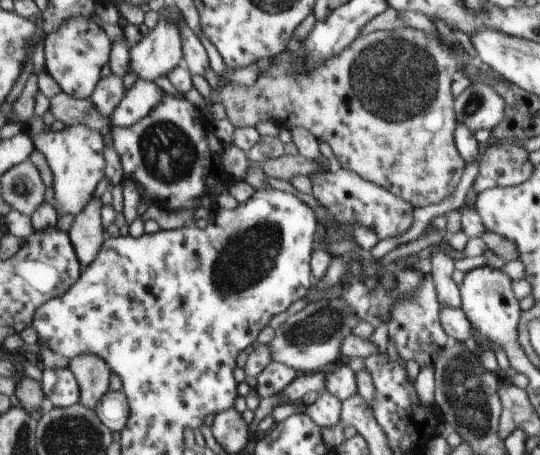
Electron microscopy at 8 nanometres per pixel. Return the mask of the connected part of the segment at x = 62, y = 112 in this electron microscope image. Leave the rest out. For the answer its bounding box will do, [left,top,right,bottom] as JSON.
[50,90,114,130]

